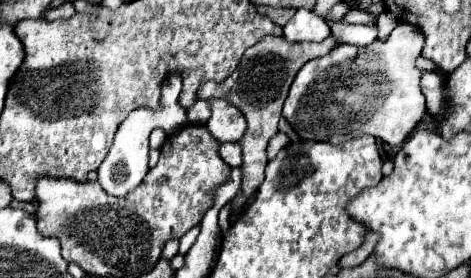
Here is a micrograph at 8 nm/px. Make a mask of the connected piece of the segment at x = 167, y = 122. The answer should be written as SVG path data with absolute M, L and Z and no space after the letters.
M172 75L164 87L162 87L162 109L160 111L150 111L150 109L136 109L128 115L128 119L118 127L114 143L106 155L106 159L102 161L100 169L98 169L98 183L104 187L104 191L112 193L112 195L126 195L128 191L136 189L144 175L148 173L148 135L152 129L160 127L164 129L168 135L172 135L172 131L180 131L180 127L188 125L188 115L186 109L178 105L178 95L182 91L182 81L178 75Z

